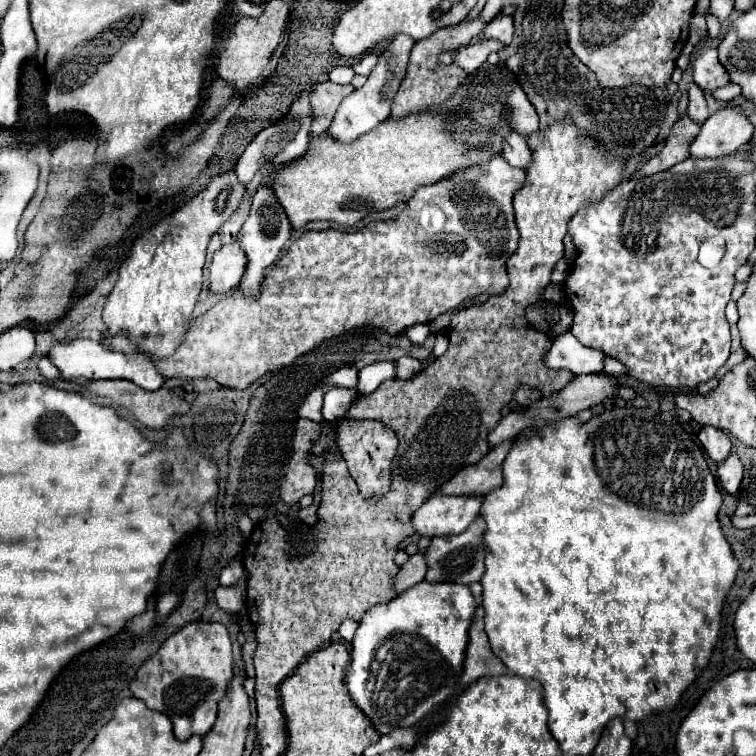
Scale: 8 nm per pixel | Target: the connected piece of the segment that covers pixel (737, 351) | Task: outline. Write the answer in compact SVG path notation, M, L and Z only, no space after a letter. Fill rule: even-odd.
M733 325L731 327L731 337L733 337L733 343L731 343L731 355L729 355L729 359L727 359L727 363L717 371L717 379L721 379L731 367L735 367L737 363L741 363L745 357L747 357L747 353L745 353L745 349L741 347L741 343L739 343L739 329L737 329L737 325Z

